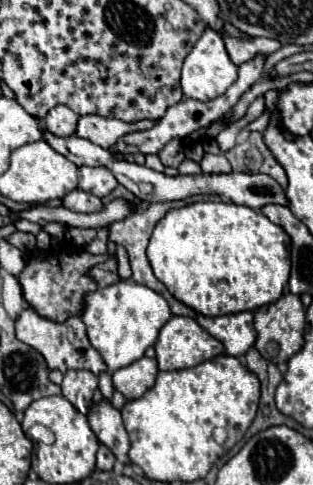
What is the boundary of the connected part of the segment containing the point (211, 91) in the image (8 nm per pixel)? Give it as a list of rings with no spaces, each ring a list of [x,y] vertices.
[[[205,29],[203,37],[195,43],[193,51],[187,55],[185,63],[183,63],[183,71],[181,71],[181,87],[185,97],[197,99],[197,101],[207,101],[207,99],[215,99],[219,95],[223,95],[237,79],[237,65],[231,63],[227,51],[225,51],[225,43],[223,37],[211,29]]]

